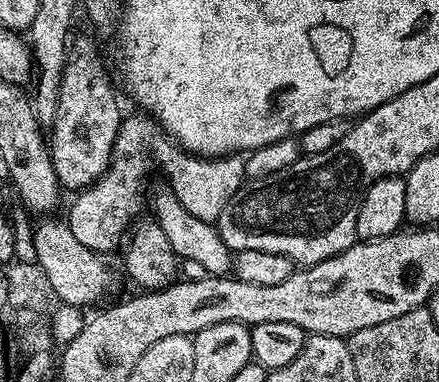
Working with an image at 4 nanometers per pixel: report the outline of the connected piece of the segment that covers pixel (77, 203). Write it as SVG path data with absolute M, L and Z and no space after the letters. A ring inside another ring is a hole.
M127 115L123 119L114 139L108 170L89 188L81 189L75 195L78 197L70 204L68 225L77 241L97 254L112 251L118 243L121 245L136 218L143 215L142 195L145 197L148 192L146 171L150 168L154 152L161 150L163 137L159 125L153 119L138 116Z

